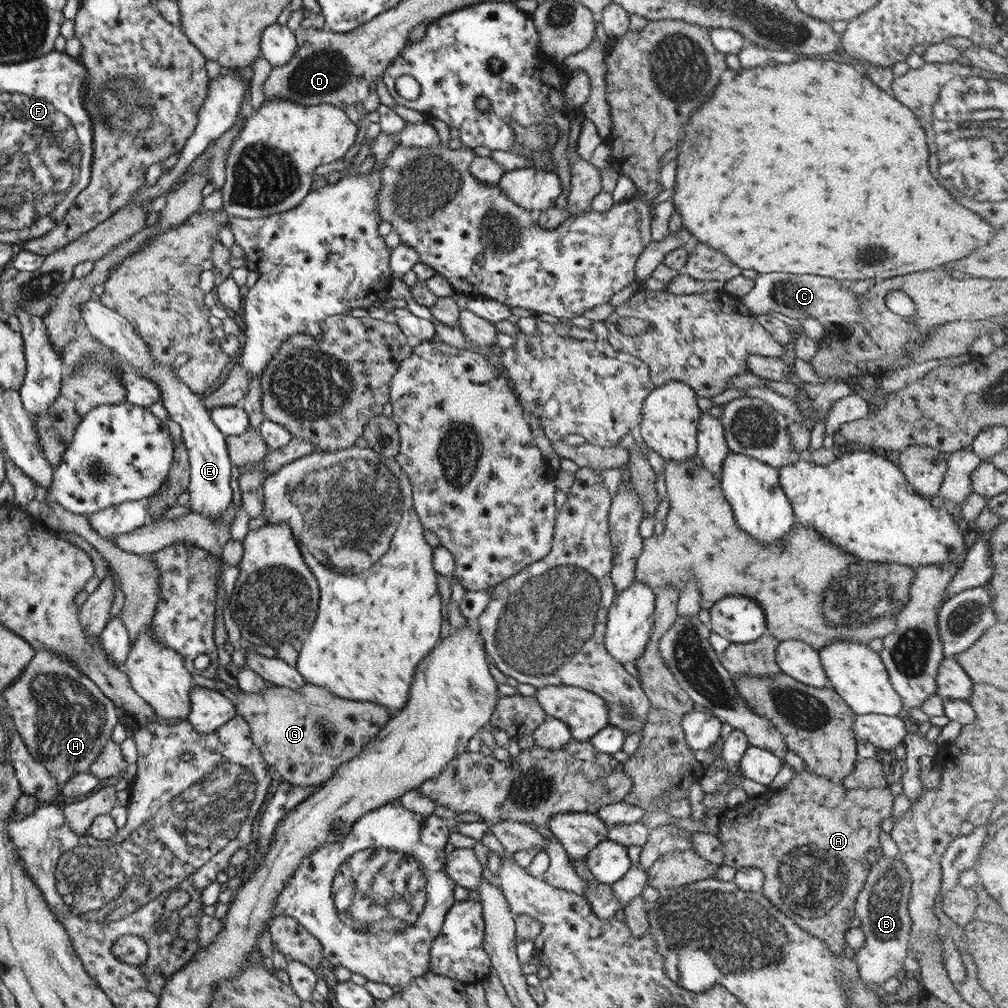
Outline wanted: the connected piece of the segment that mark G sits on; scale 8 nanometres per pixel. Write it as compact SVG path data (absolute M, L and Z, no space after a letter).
M307 682L297 690L276 686L263 687L255 693L249 693L237 688L233 690L231 702L235 706L236 714L243 716L243 720L247 722L252 743L259 749L269 769L277 774L279 780L301 787L317 786L331 778L334 768L357 756L368 740L376 736L379 729L391 718L391 715L385 714L383 706L339 698L327 692L325 688Z

